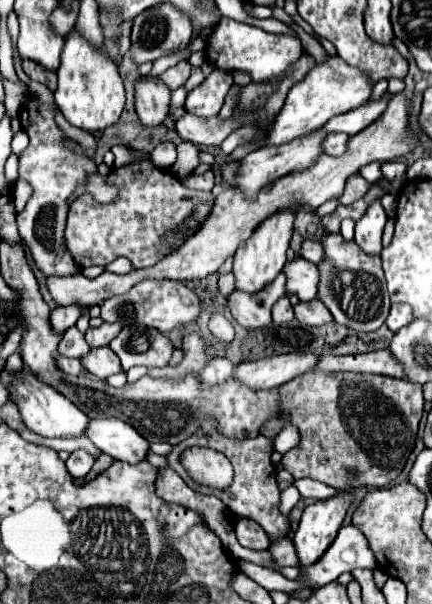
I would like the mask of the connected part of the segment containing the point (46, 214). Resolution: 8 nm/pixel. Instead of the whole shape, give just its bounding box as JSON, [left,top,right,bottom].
[18,93,116,277]

